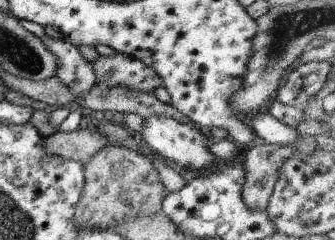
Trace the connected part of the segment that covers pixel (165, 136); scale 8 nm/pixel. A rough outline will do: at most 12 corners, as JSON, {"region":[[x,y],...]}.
{"region":[[144,118],[154,155],[197,173],[215,161],[192,123]]}

